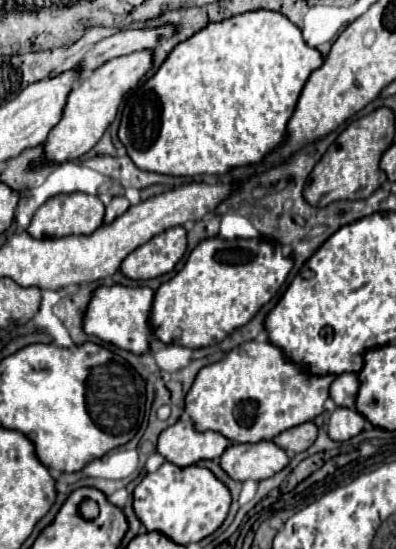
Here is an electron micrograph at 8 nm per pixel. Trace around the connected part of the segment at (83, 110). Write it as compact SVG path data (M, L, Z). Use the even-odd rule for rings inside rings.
M142 49L142 51L134 51L130 55L110 59L104 65L100 65L98 69L94 69L68 95L64 115L62 115L60 123L50 131L50 135L44 143L44 153L56 163L64 163L66 159L78 159L84 153L88 153L100 141L100 137L110 127L110 123L116 119L118 107L120 107L124 95L130 93L132 89L136 89L140 79L152 69L152 61L154 61L154 51Z

